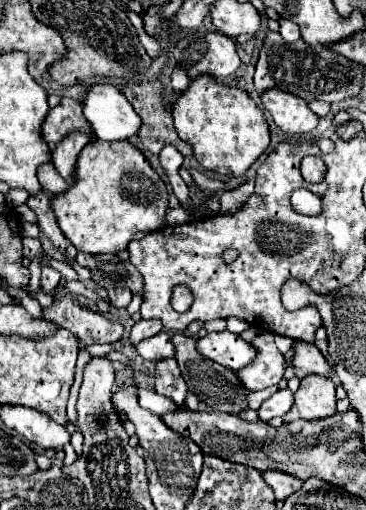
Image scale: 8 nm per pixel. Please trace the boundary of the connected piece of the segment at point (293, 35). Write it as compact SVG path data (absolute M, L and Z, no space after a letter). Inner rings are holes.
M281 21L281 35L289 43L295 43L301 39L301 31L299 31L297 23L293 23L293 21Z

